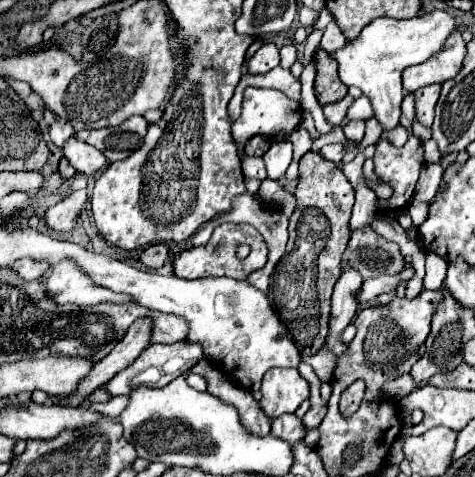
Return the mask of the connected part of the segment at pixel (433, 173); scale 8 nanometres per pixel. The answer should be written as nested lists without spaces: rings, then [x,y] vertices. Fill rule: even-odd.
[[[432,162],[432,164],[424,164],[420,180],[416,184],[416,192],[414,192],[414,200],[418,202],[430,202],[440,186],[442,180],[442,164],[440,162]]]

